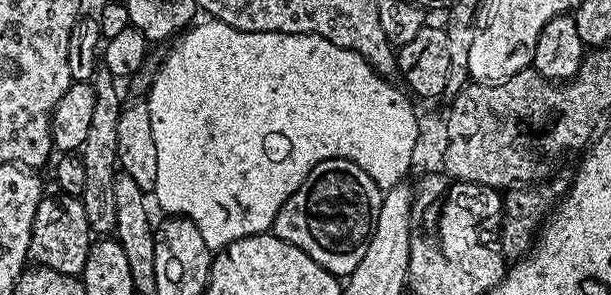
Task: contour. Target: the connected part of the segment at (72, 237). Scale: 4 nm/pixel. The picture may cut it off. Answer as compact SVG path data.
M57 190L43 195L40 206L36 206L36 218L32 222L29 259L35 265L51 268L60 274L81 277L84 262L88 262L88 250L92 243L92 233L88 226L88 214L84 214L81 199Z

